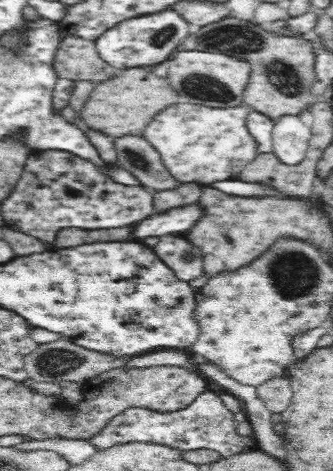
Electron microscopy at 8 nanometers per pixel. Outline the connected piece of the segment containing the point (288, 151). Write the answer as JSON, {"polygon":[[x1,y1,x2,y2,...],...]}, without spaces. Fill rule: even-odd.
{"polygon":[[299,116,279,117,271,131,274,154,284,164,300,163,307,152,311,133,311,127,304,125]]}

